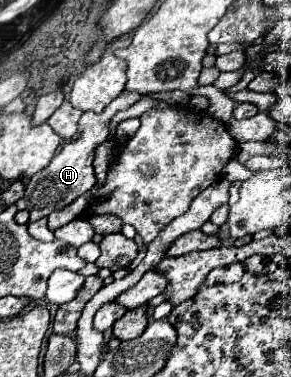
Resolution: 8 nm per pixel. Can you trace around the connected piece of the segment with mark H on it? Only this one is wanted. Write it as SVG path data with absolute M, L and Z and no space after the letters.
M122 90L122 94L118 94L118 98L114 98L110 102L110 106L106 106L106 110L102 110L100 114L96 112L84 112L82 118L80 118L80 138L70 142L70 144L64 144L62 150L50 160L50 164L40 170L38 174L34 174L30 180L28 180L28 186L26 186L26 194L24 194L24 200L28 204L28 212L30 212L30 222L32 220L38 220L42 216L48 216L50 212L54 210L62 210L64 206L72 204L78 196L86 194L94 184L96 184L96 174L94 174L94 166L92 166L92 160L94 160L94 150L108 138L110 134L110 128L108 124L112 122L114 114L120 112L120 110L126 110L130 108L132 104L136 104L142 96L138 92L128 92L128 90Z

